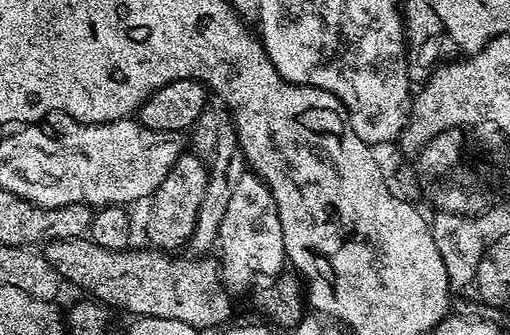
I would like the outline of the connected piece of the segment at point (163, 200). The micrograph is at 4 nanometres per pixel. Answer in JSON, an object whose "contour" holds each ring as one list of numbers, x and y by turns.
{"contour":[[186,153,163,177,159,189,153,192,148,204,149,216,145,219,145,235,152,246,166,253,176,252,176,247,184,248,189,242,191,233,195,233,195,225,199,217,199,205,203,205,203,193,207,193,209,170,206,160,198,155]]}

